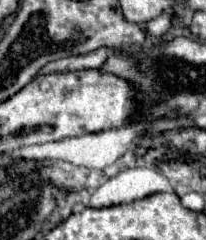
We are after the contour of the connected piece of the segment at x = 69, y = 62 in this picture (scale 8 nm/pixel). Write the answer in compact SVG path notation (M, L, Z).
M101 47L97 51L91 51L87 55L77 57L65 57L59 61L51 61L51 65L45 65L39 75L43 73L67 73L67 71L83 71L83 69L99 69L109 55L107 47Z

